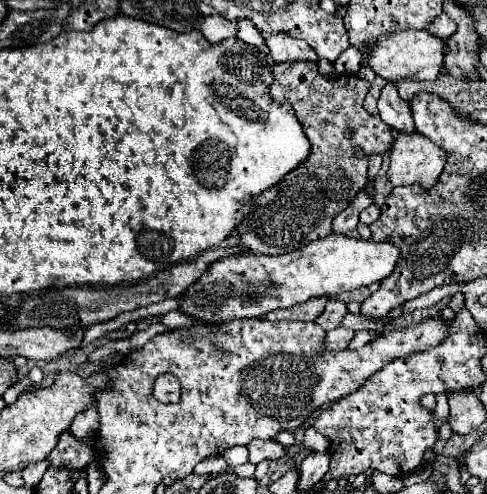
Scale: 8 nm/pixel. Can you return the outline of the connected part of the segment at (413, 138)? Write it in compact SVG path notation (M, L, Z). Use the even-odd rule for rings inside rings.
M398 132L398 138L392 144L390 152L388 180L394 186L410 186L418 182L424 188L432 188L444 164L446 152L426 140L426 136L418 132Z

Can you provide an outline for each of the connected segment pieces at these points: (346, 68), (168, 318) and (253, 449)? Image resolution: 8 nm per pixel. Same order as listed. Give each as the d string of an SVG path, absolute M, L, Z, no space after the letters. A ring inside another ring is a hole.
M350 46L346 52L342 52L338 56L338 60L334 62L334 68L338 74L356 74L362 66L362 56L356 52L354 46Z
M172 310L172 312L164 314L164 316L160 316L160 324L164 324L166 328L178 328L178 326L196 324L196 320L192 320L192 318L188 318L188 316L184 316L184 314L182 314L182 312L178 312L178 310Z
M252 440L248 444L248 450L250 450L250 462L252 464L258 464L260 460L278 460L284 456L286 448L274 440Z

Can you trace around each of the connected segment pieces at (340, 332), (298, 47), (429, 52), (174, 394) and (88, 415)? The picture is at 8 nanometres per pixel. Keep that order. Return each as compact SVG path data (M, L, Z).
M336 328L336 330L330 330L324 338L324 350L328 352L340 352L344 350L350 340L354 338L354 332L352 330L346 330L346 328Z
M286 32L272 34L268 38L268 48L270 48L274 62L284 62L284 60L312 60L312 62L316 62L318 60L316 52L304 40L292 38Z
M408 30L408 32L392 32L382 36L378 46L366 58L366 64L382 78L398 82L398 80L412 80L412 82L432 82L440 76L444 66L444 40L432 36L428 30Z
M160 374L156 378L156 384L154 384L154 396L164 404L178 402L180 400L180 384L178 384L176 376Z
M92 404L92 408L86 408L84 412L80 412L70 424L70 428L76 438L94 436L98 432L98 406Z

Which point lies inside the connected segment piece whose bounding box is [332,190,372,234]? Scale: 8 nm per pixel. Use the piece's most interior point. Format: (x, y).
(347, 219)

